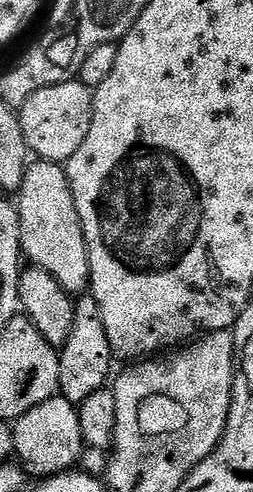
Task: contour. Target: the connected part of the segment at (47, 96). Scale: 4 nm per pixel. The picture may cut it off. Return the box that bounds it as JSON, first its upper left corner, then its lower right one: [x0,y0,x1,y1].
[18,79,93,165]

